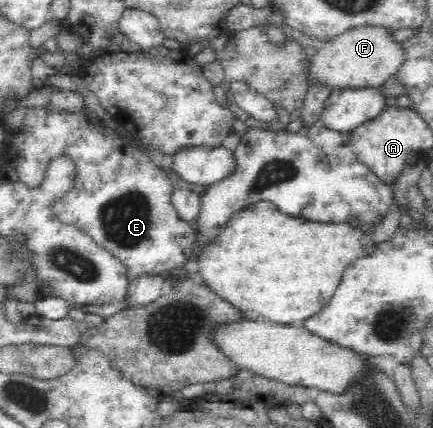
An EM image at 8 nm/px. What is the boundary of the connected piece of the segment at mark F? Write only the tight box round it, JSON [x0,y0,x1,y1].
[308,24,406,90]

